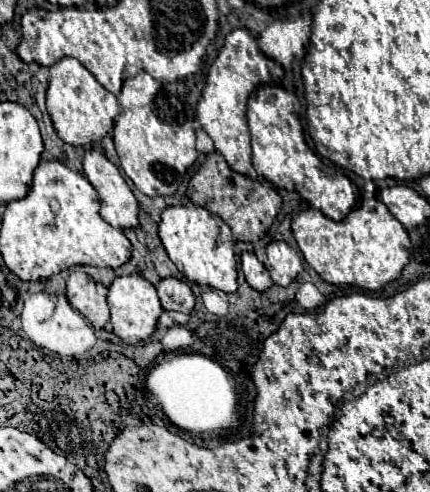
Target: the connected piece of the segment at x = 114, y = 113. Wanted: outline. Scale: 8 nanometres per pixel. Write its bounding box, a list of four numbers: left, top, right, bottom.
[47,58,121,148]

